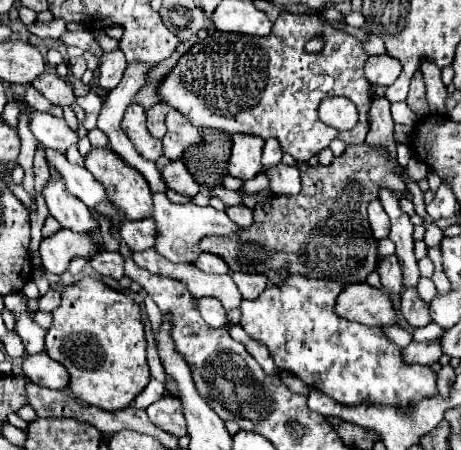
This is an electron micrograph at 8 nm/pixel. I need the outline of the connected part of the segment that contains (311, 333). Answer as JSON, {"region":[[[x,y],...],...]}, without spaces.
{"region":[[[289,274],[277,286],[269,286],[255,300],[241,300],[241,328],[259,344],[263,344],[275,362],[277,368],[291,372],[301,378],[307,386],[321,390],[329,398],[345,406],[395,406],[401,410],[409,410],[417,406],[425,398],[439,396],[437,390],[437,372],[431,366],[407,364],[403,360],[403,348],[393,344],[389,336],[385,336],[379,328],[369,328],[359,322],[349,322],[335,312],[337,296],[343,292],[345,284],[329,280],[329,278],[307,278],[303,274]]]}

